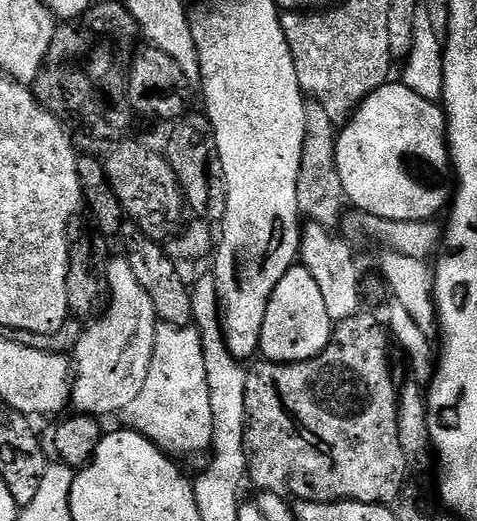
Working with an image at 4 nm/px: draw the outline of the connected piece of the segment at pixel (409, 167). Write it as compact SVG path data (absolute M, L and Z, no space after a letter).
M387 83L372 91L365 97L354 114L345 125L337 130L337 141L335 143L335 163L339 169L340 183L343 185L345 200L354 204L358 211L370 214L386 220L422 220L428 221L437 218L438 212L445 210L452 201L452 166L450 163L450 146L446 140L446 114L439 102L424 99L424 95L416 95L405 83Z

